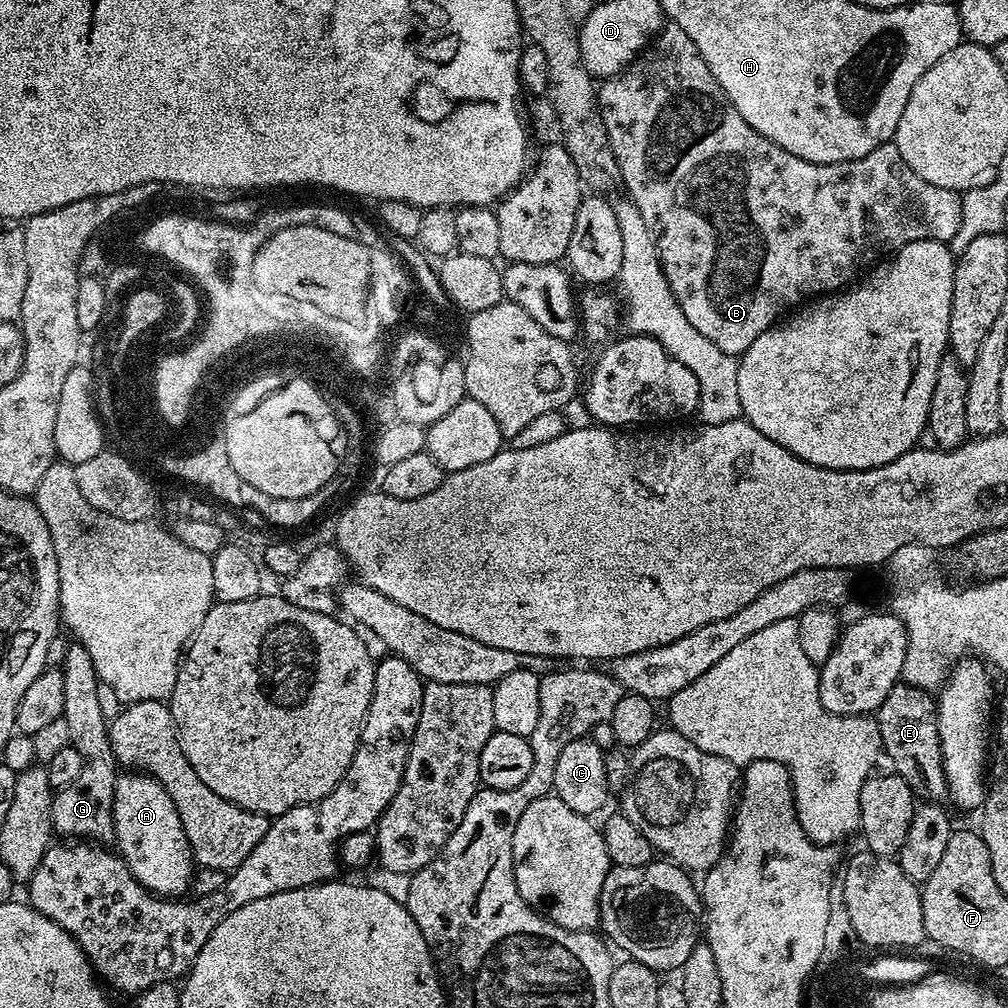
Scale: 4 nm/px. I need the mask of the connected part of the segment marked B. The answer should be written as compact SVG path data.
M665 23L655 39L651 41L647 51L637 56L624 71L616 76L607 77L599 85L598 95L602 122L606 122L606 134L610 134L610 146L614 146L614 158L618 158L623 191L628 191L627 199L634 206L638 206L638 214L642 214L642 218L646 218L646 226L650 226L658 246L660 265L666 274L666 282L670 282L670 290L674 290L674 298L678 306L682 306L682 314L692 323L694 330L702 334L702 338L710 338L710 342L714 342L718 350L731 356L737 358L743 356L744 351L754 342L754 338L758 338L758 334L771 328L789 310L803 305L809 298L841 291L845 286L851 285L869 266L895 253L904 244L919 240L951 242L954 234L958 234L960 229L961 193L946 190L942 186L934 186L918 178L918 174L914 174L914 170L906 166L902 154L898 154L898 146L895 142L878 146L870 150L870 154L857 160L847 160L837 164L815 164L782 150L782 146L758 134L758 130L751 128L742 118L742 114L734 110L722 86L718 86L714 74L710 74L710 66L702 62L702 54L698 54L698 46L694 46L686 30L682 30L682 26L677 24Z

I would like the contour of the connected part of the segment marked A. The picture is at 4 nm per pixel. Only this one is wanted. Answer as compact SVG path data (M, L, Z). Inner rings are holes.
M135 770L125 771L116 777L112 817L114 844L117 844L115 847L134 878L138 878L144 888L149 888L157 896L183 897L192 882L194 861L186 842L186 830L182 830L182 818L178 818L178 810L174 810L170 794L162 790L153 776L143 775Z

